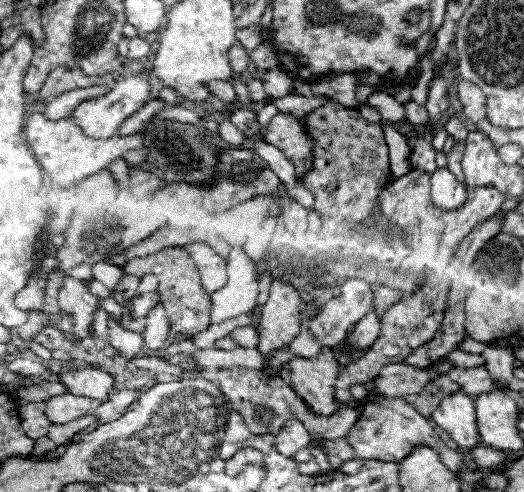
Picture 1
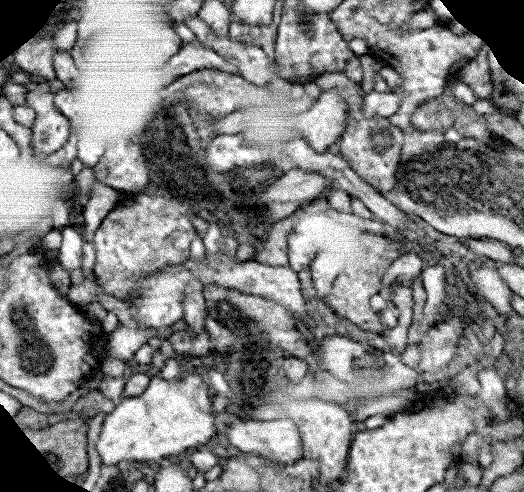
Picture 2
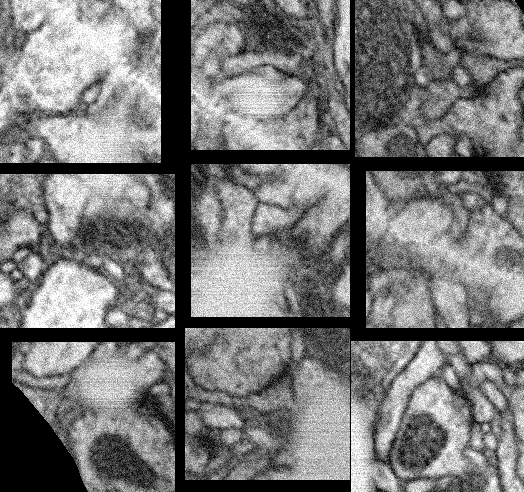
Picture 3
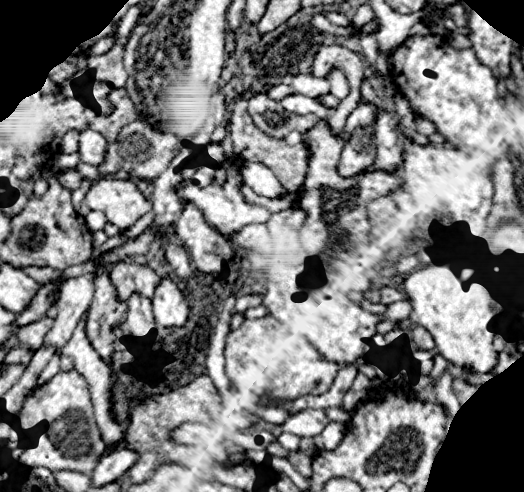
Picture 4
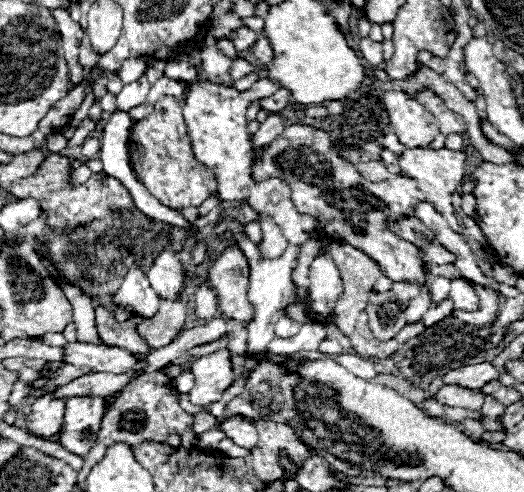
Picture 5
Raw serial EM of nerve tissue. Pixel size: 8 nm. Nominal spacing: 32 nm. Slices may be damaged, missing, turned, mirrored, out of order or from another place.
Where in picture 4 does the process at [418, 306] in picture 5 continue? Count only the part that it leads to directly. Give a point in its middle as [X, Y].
[296, 104]

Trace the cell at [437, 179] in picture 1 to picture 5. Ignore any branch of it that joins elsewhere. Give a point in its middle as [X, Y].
[79, 175]

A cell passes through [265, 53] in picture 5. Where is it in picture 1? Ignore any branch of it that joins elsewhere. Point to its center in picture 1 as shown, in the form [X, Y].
[239, 57]

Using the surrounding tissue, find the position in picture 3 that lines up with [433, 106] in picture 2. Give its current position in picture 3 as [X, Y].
[445, 103]

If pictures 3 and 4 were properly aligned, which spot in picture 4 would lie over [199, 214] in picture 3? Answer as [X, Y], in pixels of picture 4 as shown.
[327, 239]

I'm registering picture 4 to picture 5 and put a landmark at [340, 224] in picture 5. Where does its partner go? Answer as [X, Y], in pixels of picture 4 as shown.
[310, 198]

